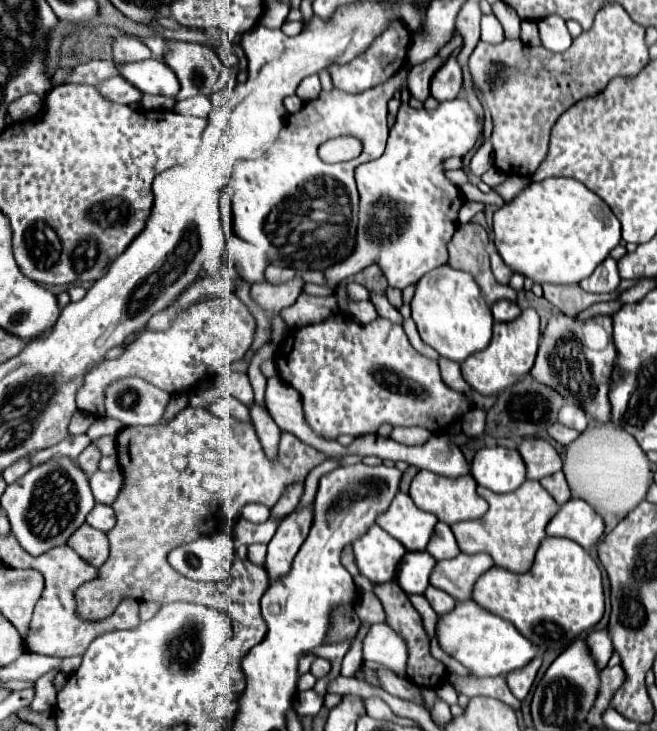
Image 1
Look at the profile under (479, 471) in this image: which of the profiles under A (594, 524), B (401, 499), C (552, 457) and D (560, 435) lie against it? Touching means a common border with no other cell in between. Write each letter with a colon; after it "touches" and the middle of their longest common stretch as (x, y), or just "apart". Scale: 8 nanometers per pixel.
A: apart
B: apart
C: touches (524, 463)
D: apart

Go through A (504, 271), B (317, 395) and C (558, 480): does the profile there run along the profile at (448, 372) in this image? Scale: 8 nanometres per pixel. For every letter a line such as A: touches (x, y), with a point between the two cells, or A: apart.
A: apart
B: touches (446, 384)
C: apart

